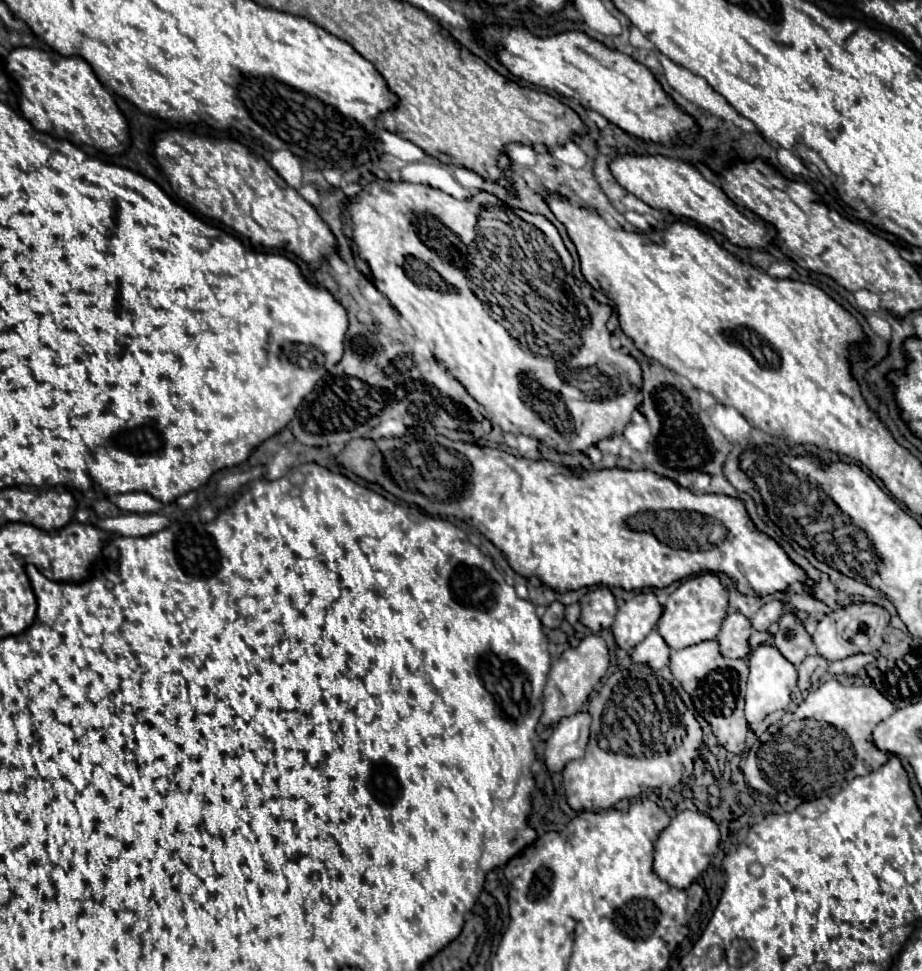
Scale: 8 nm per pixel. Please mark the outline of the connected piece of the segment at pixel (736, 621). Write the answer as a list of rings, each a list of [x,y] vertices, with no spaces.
[[[729,613],[721,625],[721,631],[717,635],[719,651],[723,657],[739,659],[749,655],[749,635],[753,633],[751,621],[741,613]]]

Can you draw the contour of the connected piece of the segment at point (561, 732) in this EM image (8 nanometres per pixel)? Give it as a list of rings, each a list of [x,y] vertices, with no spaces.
[[[589,713],[565,717],[551,733],[545,745],[545,767],[549,773],[559,773],[569,761],[581,759],[589,741]]]

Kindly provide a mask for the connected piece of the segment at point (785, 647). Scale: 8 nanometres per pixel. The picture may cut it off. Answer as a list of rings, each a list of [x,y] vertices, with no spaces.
[[[785,613],[779,619],[779,631],[775,633],[775,647],[793,665],[799,665],[813,647],[811,637],[807,635],[803,623],[795,617],[795,613]]]

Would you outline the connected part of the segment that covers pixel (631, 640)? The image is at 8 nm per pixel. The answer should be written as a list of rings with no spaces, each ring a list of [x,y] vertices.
[[[637,593],[631,601],[625,601],[613,621],[613,637],[617,647],[635,647],[649,631],[655,629],[663,607],[653,593]]]

